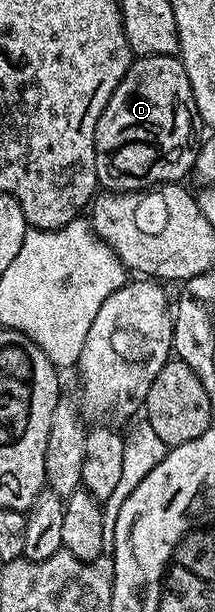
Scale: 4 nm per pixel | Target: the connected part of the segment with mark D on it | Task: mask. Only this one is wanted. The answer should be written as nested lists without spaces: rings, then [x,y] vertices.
[[[144,54],[136,57],[125,76],[117,84],[113,96],[109,96],[109,104],[101,112],[95,129],[95,163],[97,164],[97,176],[99,186],[104,191],[114,193],[129,193],[131,191],[146,191],[148,188],[157,187],[164,183],[182,183],[183,177],[188,177],[195,166],[196,143],[191,143],[191,122],[187,117],[195,114],[195,101],[193,100],[193,88],[189,84],[189,76],[185,72],[182,61],[174,54]]]

